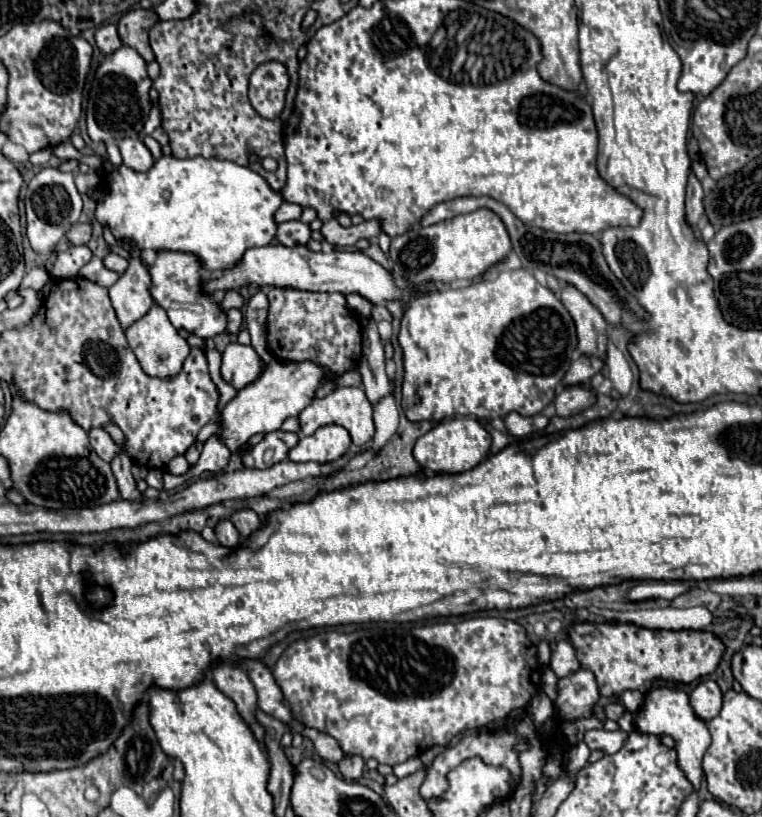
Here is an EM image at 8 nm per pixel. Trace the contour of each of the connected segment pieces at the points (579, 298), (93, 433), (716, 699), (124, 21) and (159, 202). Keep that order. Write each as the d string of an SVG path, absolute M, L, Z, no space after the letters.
M569 283L561 285L559 291L561 303L571 313L575 325L577 325L577 337L579 337L579 353L583 355L599 355L605 357L607 353L607 331L605 331L605 319L599 313L599 309L577 289Z
M95 427L95 429L89 431L89 443L91 443L91 447L95 449L95 453L97 453L103 461L107 461L107 463L109 463L119 451L123 451L121 447L117 447L117 445L111 441L109 433L107 433L103 427Z
M705 679L691 691L689 703L691 703L695 715L699 719L703 719L705 723L709 723L721 711L721 697L723 697L723 693L717 687L717 683L711 679Z
M131 9L119 21L119 37L125 45L137 49L137 53L151 63L155 59L151 45L149 45L149 29L159 17L153 9Z
M159 157L145 173L135 173L125 165L119 165L117 173L109 173L105 179L105 199L97 203L97 221L103 225L109 223L117 239L133 241L139 249L195 253L209 273L223 273L239 265L247 249L265 247L275 239L277 223L273 217L281 203L281 191L273 191L269 183L249 167L223 159Z

